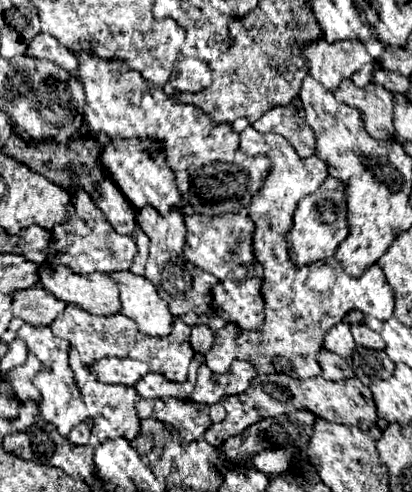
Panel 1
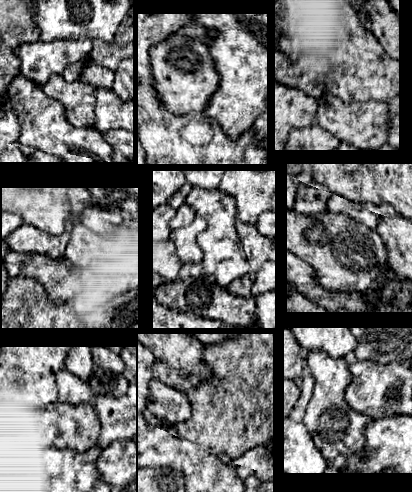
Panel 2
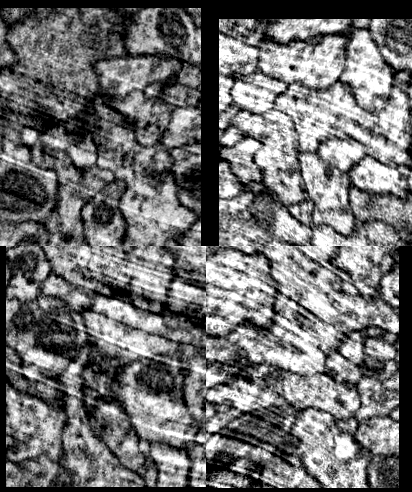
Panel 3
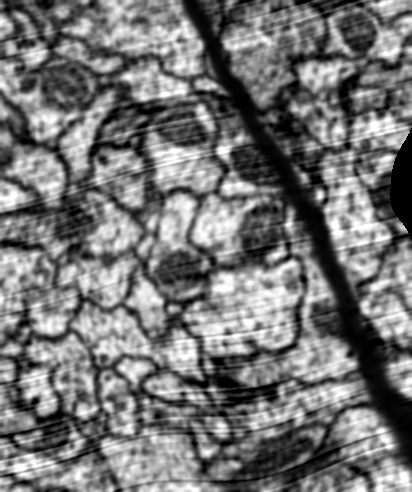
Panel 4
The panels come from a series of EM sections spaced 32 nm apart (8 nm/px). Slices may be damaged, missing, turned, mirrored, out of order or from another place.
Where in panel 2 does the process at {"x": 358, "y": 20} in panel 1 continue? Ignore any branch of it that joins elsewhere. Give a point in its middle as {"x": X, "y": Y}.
{"x": 73, "y": 10}

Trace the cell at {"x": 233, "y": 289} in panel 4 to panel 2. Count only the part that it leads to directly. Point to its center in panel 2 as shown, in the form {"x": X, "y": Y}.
{"x": 395, "y": 449}

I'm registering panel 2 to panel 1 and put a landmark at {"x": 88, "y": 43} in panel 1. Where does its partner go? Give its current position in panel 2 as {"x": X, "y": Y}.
{"x": 355, "y": 188}

